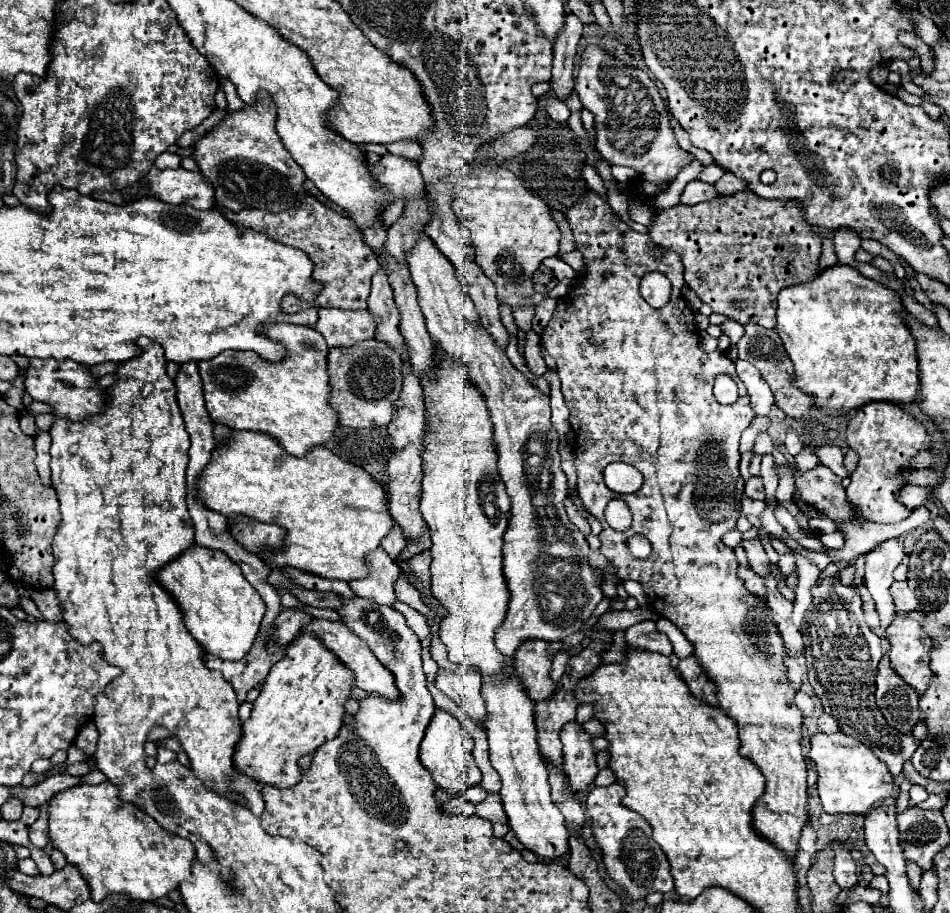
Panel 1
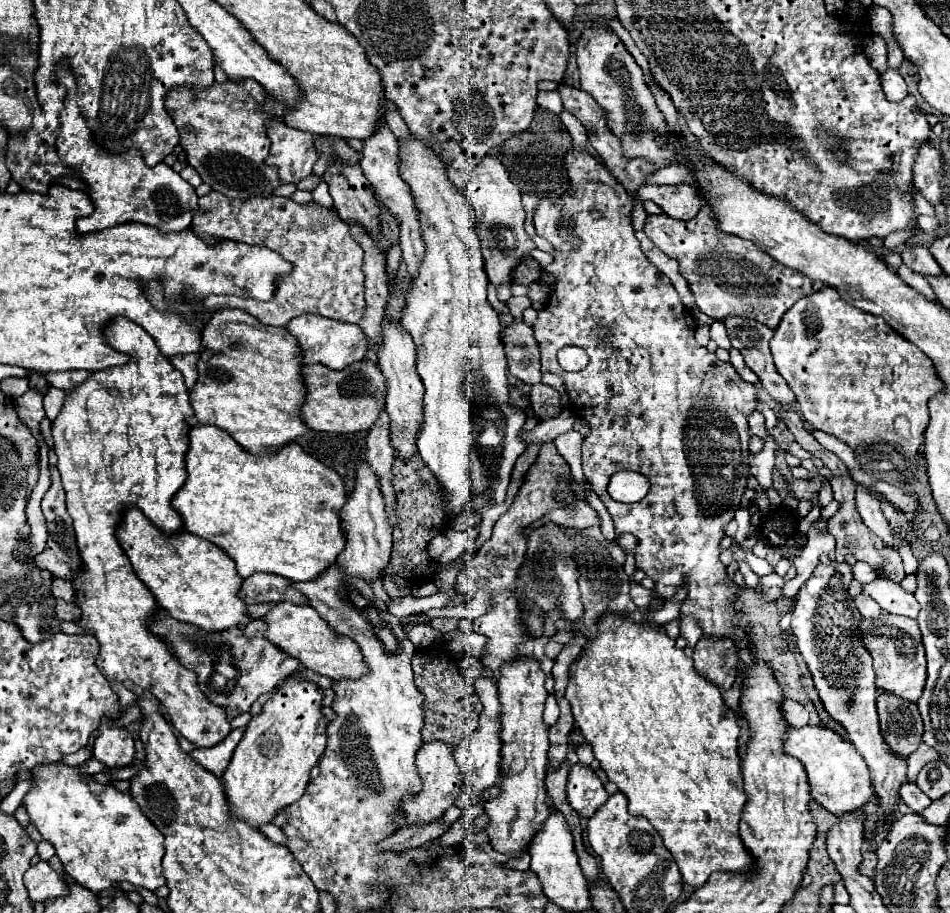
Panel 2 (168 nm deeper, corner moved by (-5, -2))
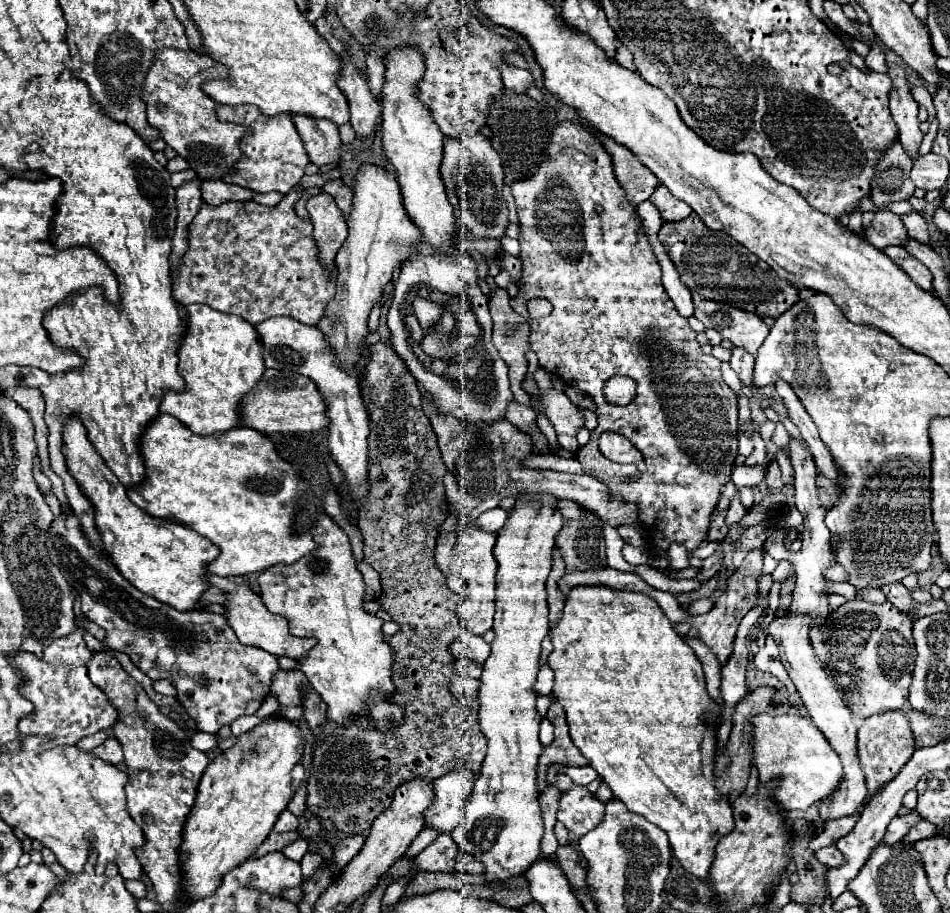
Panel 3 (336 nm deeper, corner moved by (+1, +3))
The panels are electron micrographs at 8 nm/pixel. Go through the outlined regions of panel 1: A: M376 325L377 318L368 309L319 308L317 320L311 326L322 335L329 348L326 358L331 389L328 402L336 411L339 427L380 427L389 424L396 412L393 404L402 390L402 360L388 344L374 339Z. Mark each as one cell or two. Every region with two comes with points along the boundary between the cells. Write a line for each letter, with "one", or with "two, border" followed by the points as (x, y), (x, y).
A: two, border (373, 339), (364, 339), (350, 347), (334, 346), (329, 349)

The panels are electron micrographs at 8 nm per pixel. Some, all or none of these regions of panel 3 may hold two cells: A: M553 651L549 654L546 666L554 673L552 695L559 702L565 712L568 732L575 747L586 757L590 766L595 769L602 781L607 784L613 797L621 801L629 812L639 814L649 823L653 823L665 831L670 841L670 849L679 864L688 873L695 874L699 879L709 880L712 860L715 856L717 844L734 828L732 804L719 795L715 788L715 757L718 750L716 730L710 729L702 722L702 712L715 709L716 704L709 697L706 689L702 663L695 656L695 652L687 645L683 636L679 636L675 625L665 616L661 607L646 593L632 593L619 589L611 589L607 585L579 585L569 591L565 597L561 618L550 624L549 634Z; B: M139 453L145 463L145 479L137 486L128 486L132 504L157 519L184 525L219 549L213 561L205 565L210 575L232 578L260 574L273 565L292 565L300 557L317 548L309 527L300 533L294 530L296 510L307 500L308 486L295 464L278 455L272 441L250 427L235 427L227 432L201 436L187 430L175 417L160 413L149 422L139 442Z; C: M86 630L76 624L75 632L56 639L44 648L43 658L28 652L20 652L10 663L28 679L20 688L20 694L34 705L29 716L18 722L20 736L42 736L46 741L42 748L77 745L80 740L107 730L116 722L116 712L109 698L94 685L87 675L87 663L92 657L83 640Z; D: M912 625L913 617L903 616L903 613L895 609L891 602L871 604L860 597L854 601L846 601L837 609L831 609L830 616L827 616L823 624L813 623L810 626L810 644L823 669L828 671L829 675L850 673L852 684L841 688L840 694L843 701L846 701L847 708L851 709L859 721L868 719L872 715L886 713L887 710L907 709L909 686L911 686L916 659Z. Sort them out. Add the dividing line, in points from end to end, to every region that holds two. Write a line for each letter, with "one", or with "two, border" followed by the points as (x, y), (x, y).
A: one
B: one
C: one
D: one

